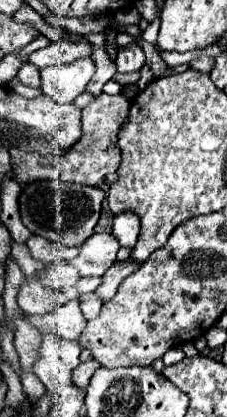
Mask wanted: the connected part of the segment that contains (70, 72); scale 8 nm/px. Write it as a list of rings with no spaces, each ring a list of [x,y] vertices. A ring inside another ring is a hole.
[[[77,59],[71,65],[55,65],[41,71],[41,91],[57,103],[71,103],[81,95],[95,73],[93,59]]]

